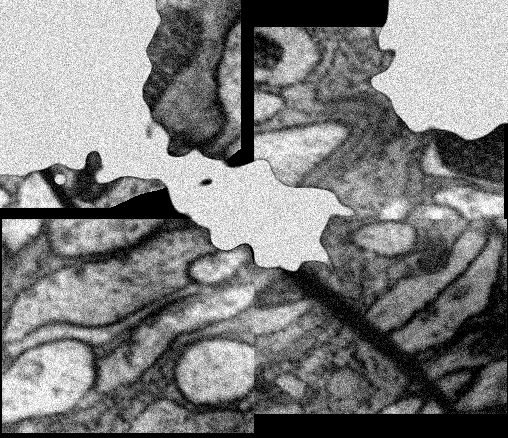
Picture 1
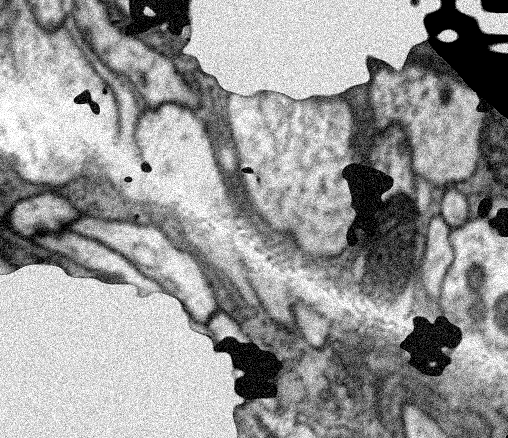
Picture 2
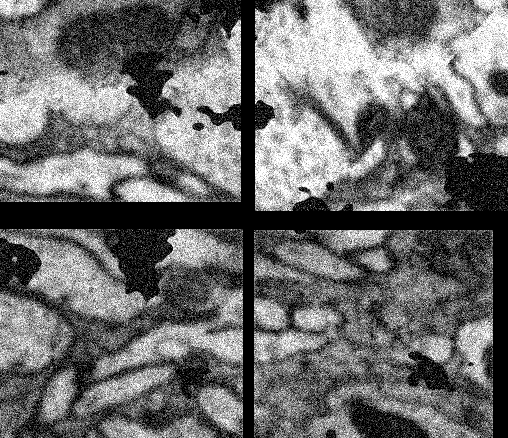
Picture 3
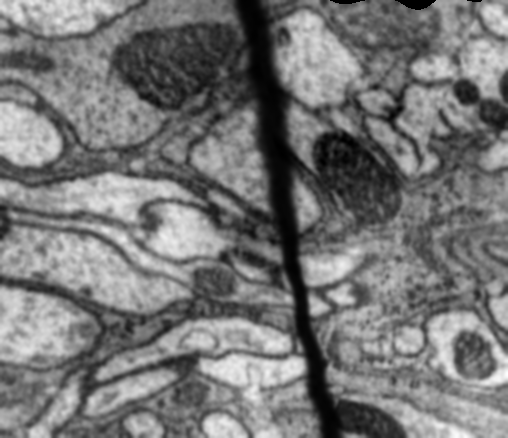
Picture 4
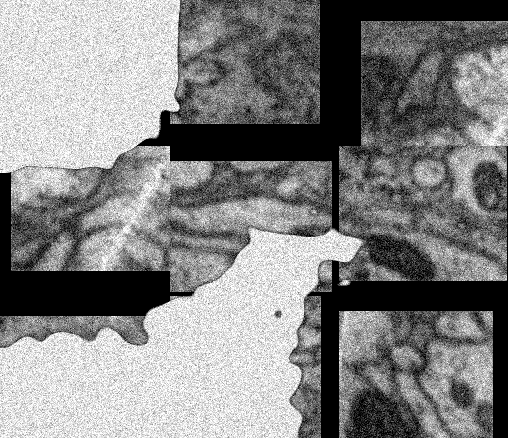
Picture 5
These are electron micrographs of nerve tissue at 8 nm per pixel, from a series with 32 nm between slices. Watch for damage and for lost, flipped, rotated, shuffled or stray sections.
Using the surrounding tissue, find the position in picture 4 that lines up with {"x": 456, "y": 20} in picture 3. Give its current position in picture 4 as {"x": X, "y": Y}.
{"x": 460, "y": 35}

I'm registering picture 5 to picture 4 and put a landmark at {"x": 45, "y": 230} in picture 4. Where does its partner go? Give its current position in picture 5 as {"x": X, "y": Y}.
{"x": 195, "y": 252}

